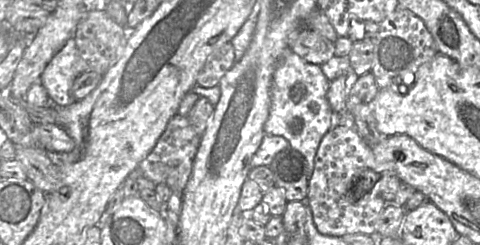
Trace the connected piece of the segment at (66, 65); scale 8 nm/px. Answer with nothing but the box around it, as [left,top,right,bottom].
[40,37,79,106]

